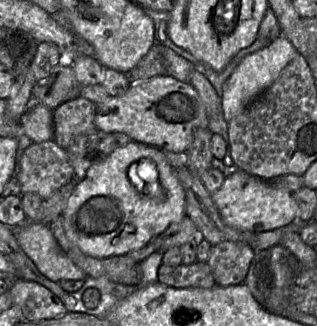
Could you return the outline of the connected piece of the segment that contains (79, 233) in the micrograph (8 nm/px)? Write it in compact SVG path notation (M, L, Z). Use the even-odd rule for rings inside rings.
M134 140L88 170L62 213L67 238L84 254L96 258L126 255L139 250L186 216L184 189L163 151ZM141 160L150 161L158 173L157 180L147 183L143 193L134 187L128 174L130 166L138 165Z

